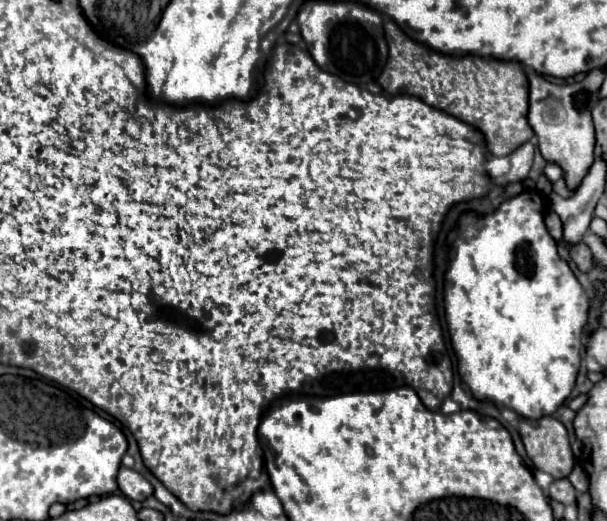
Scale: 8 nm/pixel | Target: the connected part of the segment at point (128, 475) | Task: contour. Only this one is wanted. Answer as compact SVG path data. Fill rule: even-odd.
M120 467L118 487L128 499L136 499L136 501L144 501L146 497L152 495L152 485L140 473L128 467Z

